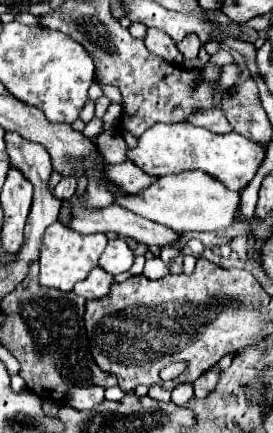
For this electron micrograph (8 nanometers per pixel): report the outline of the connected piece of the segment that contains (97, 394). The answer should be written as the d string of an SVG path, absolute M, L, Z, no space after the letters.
M75 387L67 395L67 405L75 409L93 409L95 405L105 401L103 393L105 391L101 387Z

